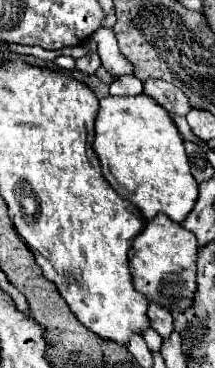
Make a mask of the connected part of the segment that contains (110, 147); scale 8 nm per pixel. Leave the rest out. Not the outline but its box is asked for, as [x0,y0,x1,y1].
[92,94,198,222]

